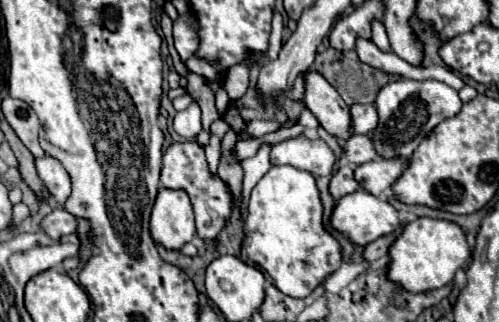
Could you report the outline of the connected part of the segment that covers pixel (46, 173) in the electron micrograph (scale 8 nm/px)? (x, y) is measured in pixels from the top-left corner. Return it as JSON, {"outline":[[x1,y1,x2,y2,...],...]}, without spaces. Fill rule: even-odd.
{"outline":[[44,156,44,158,36,160,36,170,38,170,40,180,44,182,44,188,50,196,50,200,54,200,62,206,68,200,70,192,72,192,70,176,64,170,64,166,56,158]]}

